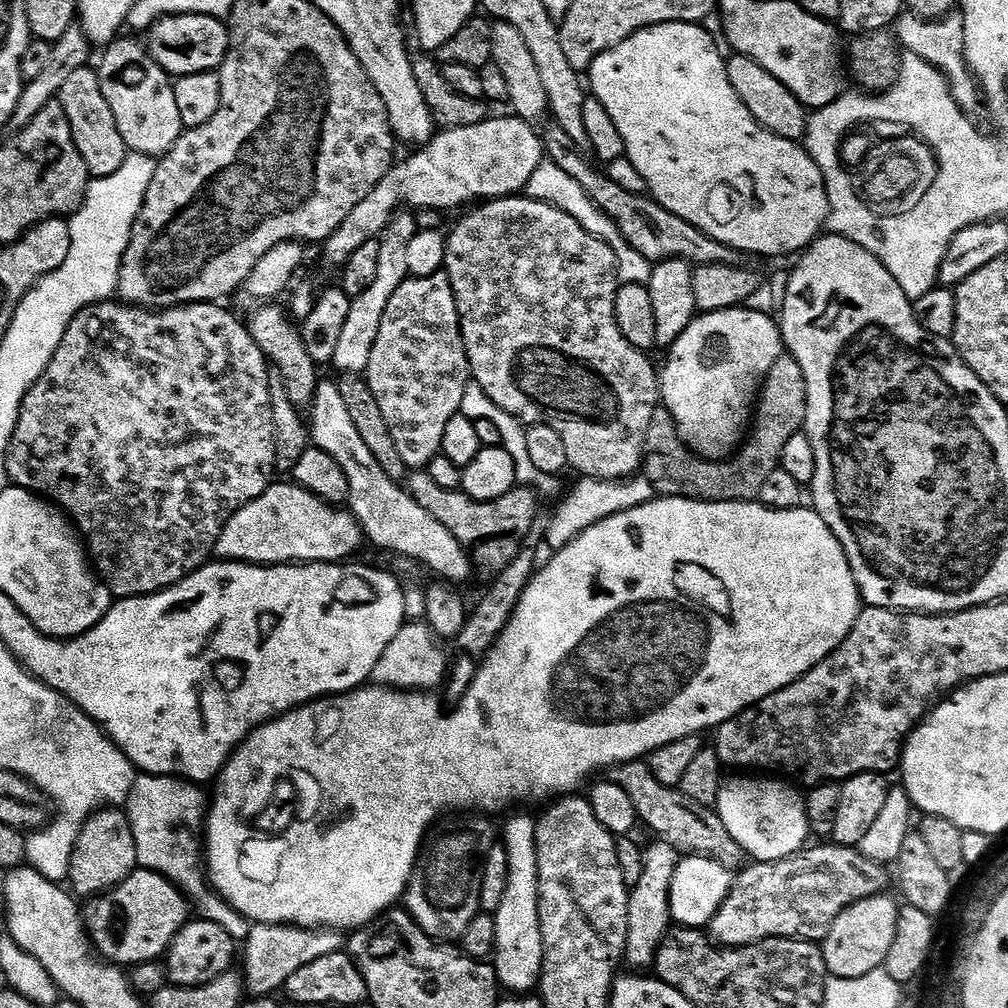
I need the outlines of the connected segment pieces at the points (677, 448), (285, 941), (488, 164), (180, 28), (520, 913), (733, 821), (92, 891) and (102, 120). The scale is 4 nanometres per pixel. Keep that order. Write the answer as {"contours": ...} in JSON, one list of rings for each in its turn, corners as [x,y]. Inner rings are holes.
{"contours":[[[[785,354],[770,366],[764,376],[760,395],[754,405],[754,419],[750,431],[738,451],[727,460],[702,460],[696,453],[685,448],[676,429],[674,418],[668,409],[658,406],[650,417],[650,426],[644,439],[642,474],[654,486],[656,496],[673,496],[683,500],[706,502],[730,502],[747,504],[760,495],[766,478],[780,467],[782,450],[804,428],[806,422],[806,378],[802,366],[790,354]]],[[[252,924],[249,938],[242,948],[242,979],[247,995],[252,998],[268,998],[276,991],[283,989],[288,979],[302,966],[310,962],[318,962],[318,958],[326,958],[326,954],[334,954],[345,947],[346,940],[339,931],[331,928],[297,928],[294,924]]],[[[515,114],[508,116],[496,116],[478,122],[474,126],[462,126],[461,128],[446,128],[437,131],[430,143],[423,145],[413,154],[409,160],[393,163],[392,169],[350,210],[346,222],[334,230],[334,234],[328,240],[323,241],[324,256],[330,263],[342,266],[366,242],[377,239],[386,230],[386,226],[396,215],[397,211],[407,206],[409,209],[416,208],[460,208],[463,204],[471,205],[473,202],[487,202],[499,200],[501,196],[515,196],[523,193],[528,187],[534,170],[546,159],[544,141],[535,132],[533,125],[527,120],[521,120]]],[[[186,14],[185,16],[163,16],[146,33],[146,47],[150,58],[162,66],[162,70],[173,78],[210,72],[219,69],[228,49],[228,26],[221,17]]],[[[509,815],[502,828],[502,843],[510,862],[510,878],[502,906],[494,913],[496,918],[496,951],[494,967],[497,981],[512,994],[528,994],[539,985],[544,965],[542,926],[538,918],[538,854],[536,853],[536,820],[528,816]]],[[[736,774],[733,776],[736,776],[733,780],[725,779],[721,783],[714,811],[722,818],[722,826],[726,826],[726,830],[730,830],[730,838],[734,838],[734,842],[738,842],[741,850],[753,861],[781,860],[787,856],[795,856],[809,843],[808,806],[799,787],[793,786],[787,779],[769,778],[764,774]]],[[[109,806],[92,813],[84,821],[78,842],[74,842],[74,854],[70,858],[70,874],[67,878],[71,891],[77,897],[101,896],[103,892],[117,888],[136,869],[134,836],[126,812],[119,807]]],[[[92,66],[77,70],[67,80],[66,86],[62,86],[58,99],[66,110],[66,118],[70,118],[70,130],[74,134],[78,154],[82,154],[89,173],[93,177],[114,174],[114,170],[118,170],[122,162],[126,162],[130,153],[122,134],[118,134],[118,122],[114,122],[110,102],[102,98],[99,71]]]]}

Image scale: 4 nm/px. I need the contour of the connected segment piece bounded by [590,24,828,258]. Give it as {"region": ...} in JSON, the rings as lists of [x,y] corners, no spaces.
{"region":[[[659,24],[653,28],[643,28],[642,31],[635,32],[626,42],[614,46],[608,52],[603,52],[593,62],[590,69],[591,76],[591,95],[598,102],[602,102],[602,106],[606,106],[606,114],[614,118],[614,126],[618,126],[618,134],[622,134],[626,159],[634,166],[634,170],[638,170],[638,174],[642,174],[652,199],[666,210],[670,210],[670,214],[678,214],[678,218],[690,222],[690,226],[698,226],[698,230],[702,230],[710,238],[756,258],[788,256],[791,252],[803,253],[812,241],[825,231],[828,223],[828,195],[822,170],[818,170],[807,147],[801,146],[794,140],[778,138],[772,132],[766,131],[752,117],[750,110],[746,110],[742,98],[738,98],[738,94],[734,94],[734,86],[730,86],[728,65],[722,54],[718,54],[718,46],[714,38],[710,38],[710,34],[700,24]]]}

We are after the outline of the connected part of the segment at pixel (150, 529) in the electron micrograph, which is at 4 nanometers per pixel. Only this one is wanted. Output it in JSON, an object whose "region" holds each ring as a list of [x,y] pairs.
{"region":[[[105,302],[102,304],[91,304],[89,308],[83,308],[79,314],[70,322],[66,334],[62,334],[62,342],[50,358],[50,366],[38,378],[38,382],[26,394],[22,402],[22,410],[18,418],[18,426],[12,435],[12,441],[8,447],[8,479],[17,488],[25,488],[28,492],[34,492],[41,498],[47,498],[51,503],[59,506],[70,517],[73,525],[78,529],[83,543],[86,545],[87,555],[98,573],[99,579],[108,587],[109,592],[116,598],[127,598],[129,596],[151,596],[153,592],[161,592],[163,588],[170,588],[180,580],[184,580],[191,572],[197,572],[209,563],[213,555],[218,538],[222,534],[224,525],[228,523],[231,516],[242,506],[246,506],[254,498],[258,498],[268,485],[273,483],[274,469],[276,468],[276,442],[272,435],[272,399],[270,398],[269,387],[267,386],[269,363],[265,360],[262,350],[254,342],[254,338],[248,333],[247,327],[240,324],[227,312],[220,308],[219,303],[211,304],[180,304],[177,308],[162,308],[149,310],[147,308],[133,308],[123,302]]]}

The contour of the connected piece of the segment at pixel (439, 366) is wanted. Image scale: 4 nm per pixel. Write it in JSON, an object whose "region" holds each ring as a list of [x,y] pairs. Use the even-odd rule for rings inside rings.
{"region":[[[441,270],[426,278],[409,277],[394,292],[382,316],[378,337],[371,347],[364,379],[381,407],[382,418],[386,419],[403,464],[410,470],[425,469],[441,453],[446,425],[460,412],[465,387],[471,379],[461,336],[460,315],[447,272]]]}

